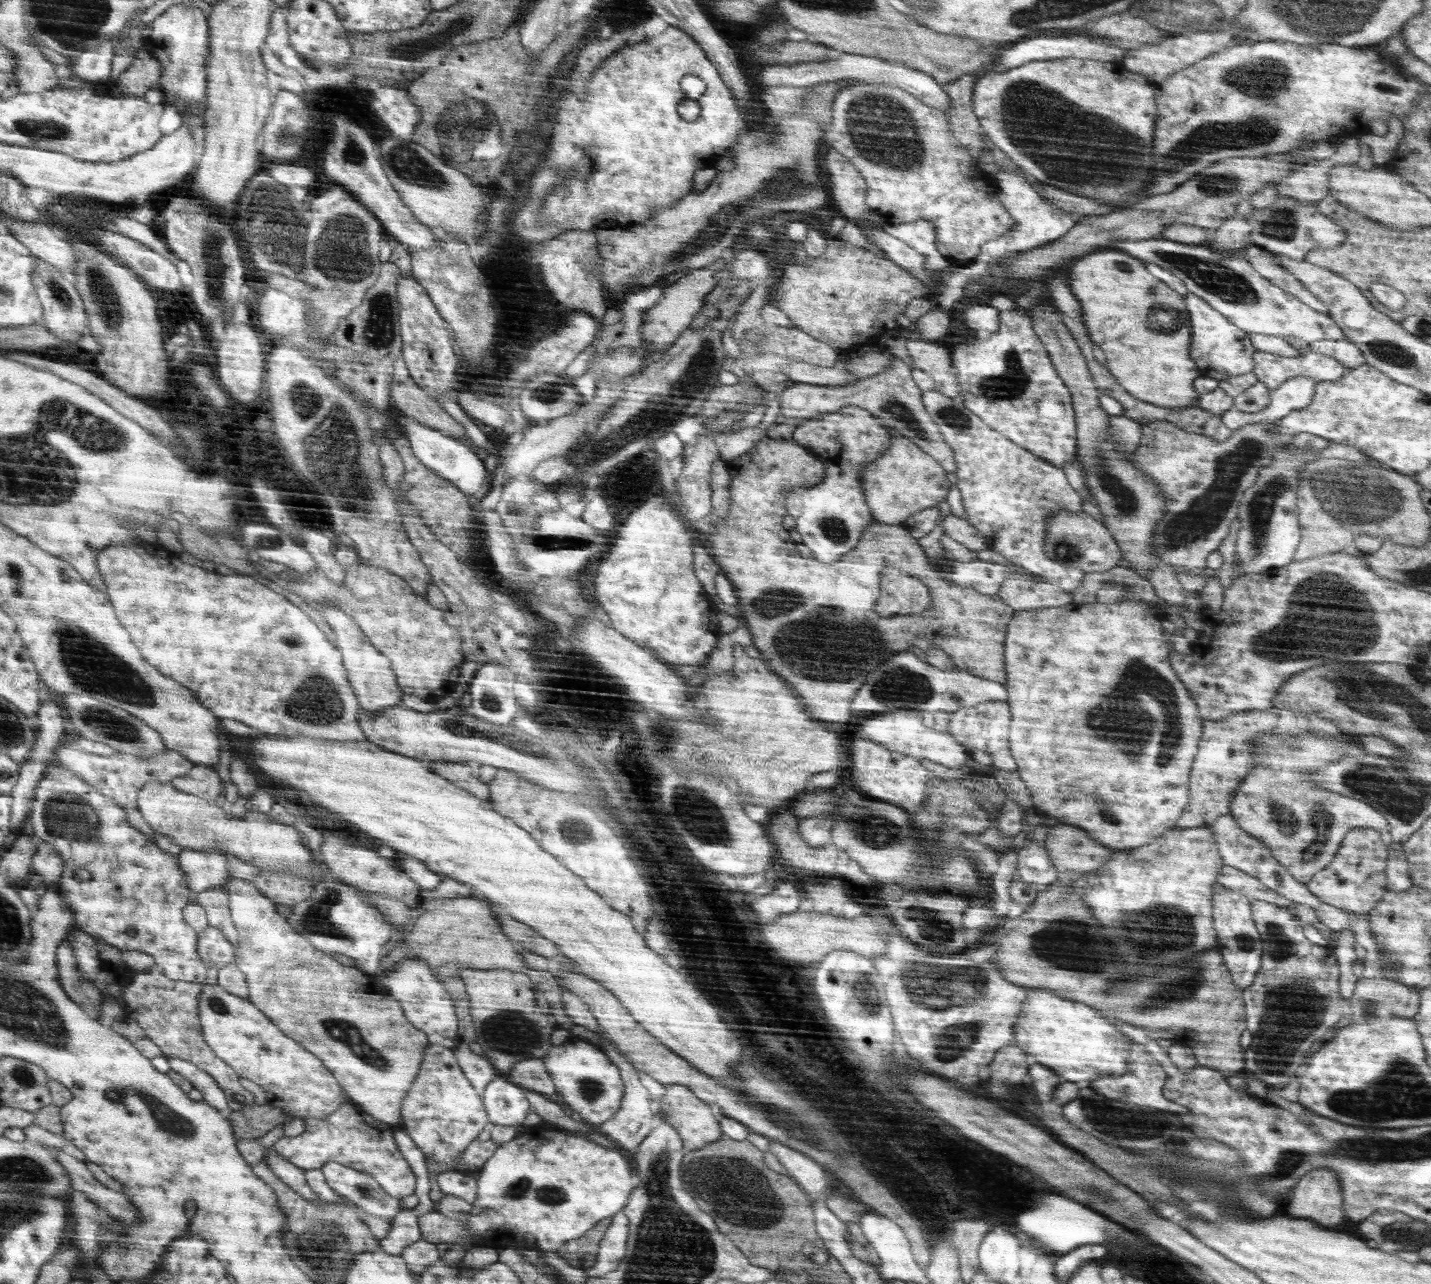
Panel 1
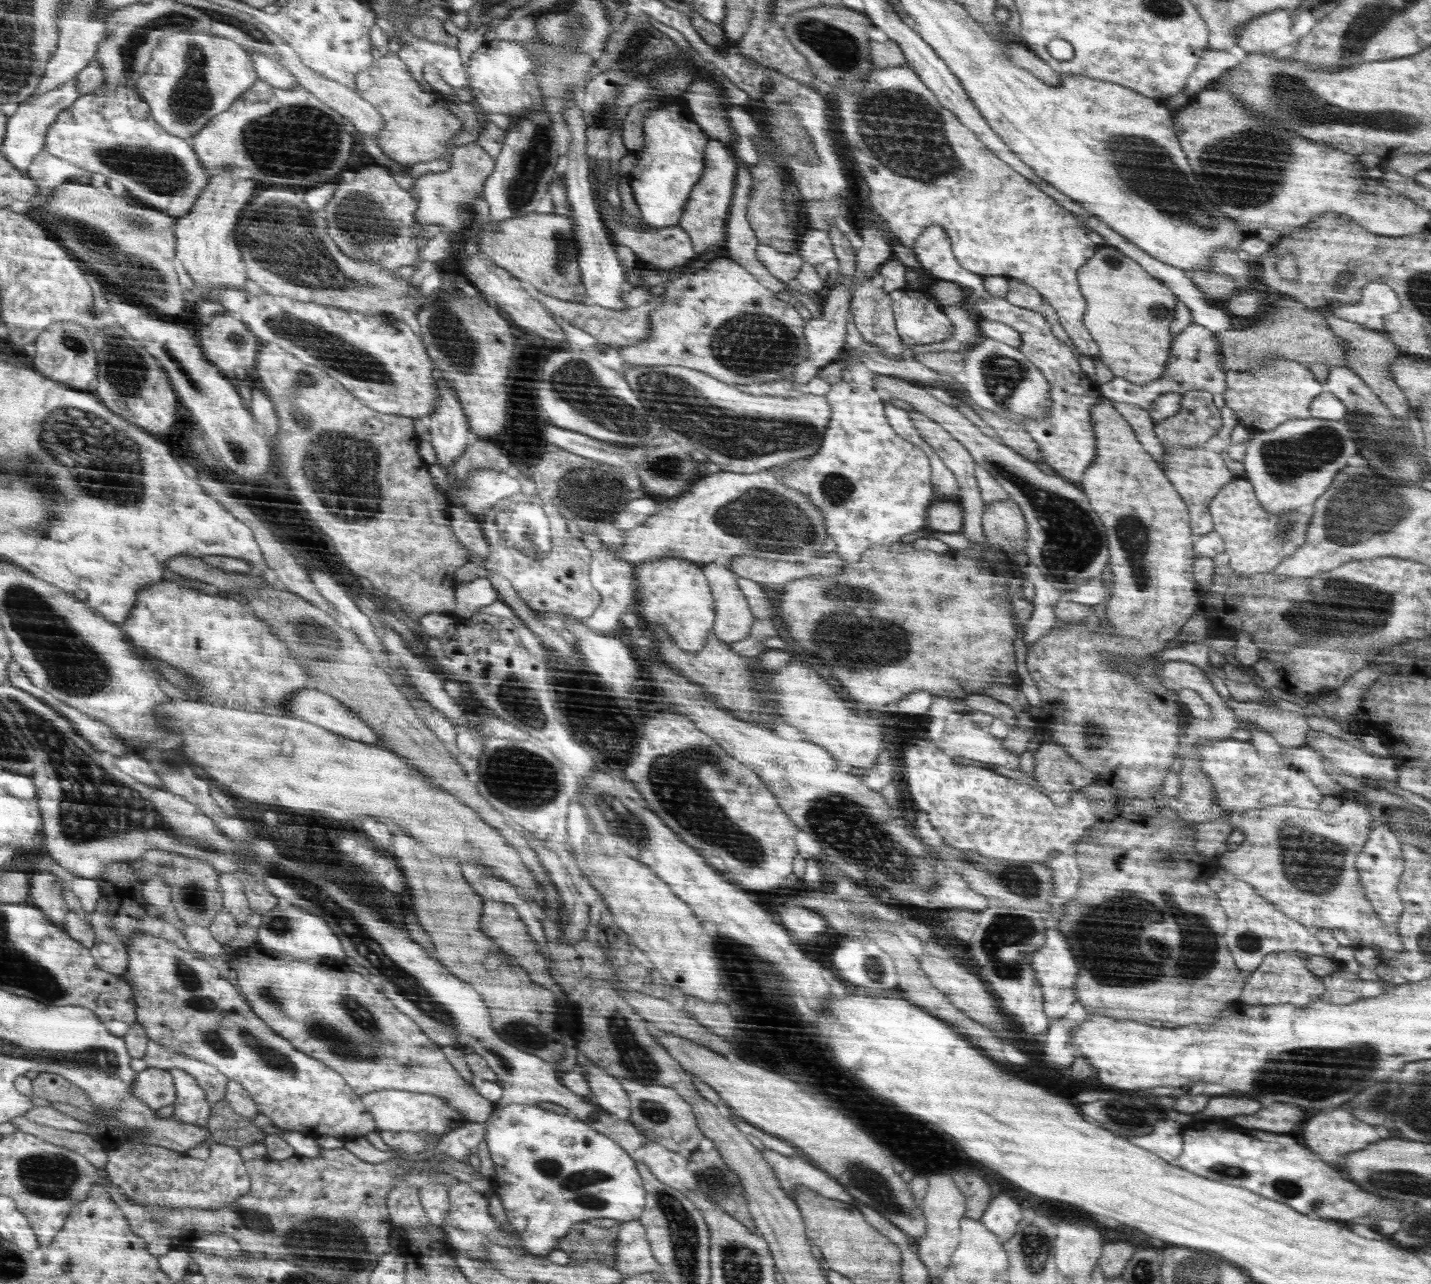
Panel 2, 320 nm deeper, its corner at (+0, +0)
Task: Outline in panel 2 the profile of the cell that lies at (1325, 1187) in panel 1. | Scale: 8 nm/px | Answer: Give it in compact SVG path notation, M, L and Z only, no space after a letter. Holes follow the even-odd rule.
M1336 1108L1332 1112L1320 1112L1314 1118L1309 1118L1304 1122L1303 1136L1306 1148L1319 1156L1320 1160L1334 1167L1339 1173L1341 1166L1339 1162L1346 1153L1351 1153L1357 1150L1362 1150L1365 1146L1373 1142L1390 1138L1390 1134L1376 1134L1378 1126L1366 1124L1356 1118L1356 1115L1351 1115L1351 1112L1345 1108Z

